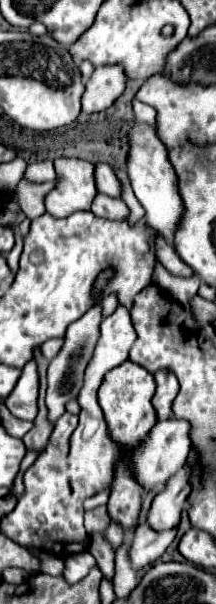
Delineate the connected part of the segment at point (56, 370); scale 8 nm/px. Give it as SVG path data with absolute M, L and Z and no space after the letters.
M101 304L93 306L91 310L87 310L79 320L75 320L65 334L65 346L61 348L61 352L51 360L49 370L47 370L47 378L49 378L49 388L47 388L47 410L51 416L51 422L55 422L63 412L65 412L65 404L71 398L77 398L79 388L83 384L83 372L87 368L87 360L91 360L91 352L99 340L99 324L101 324L103 316L101 316Z

